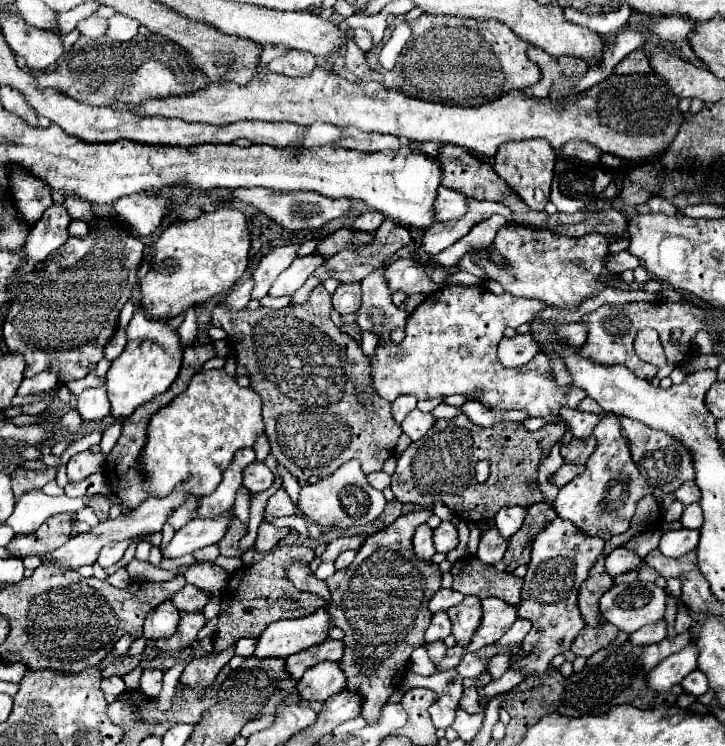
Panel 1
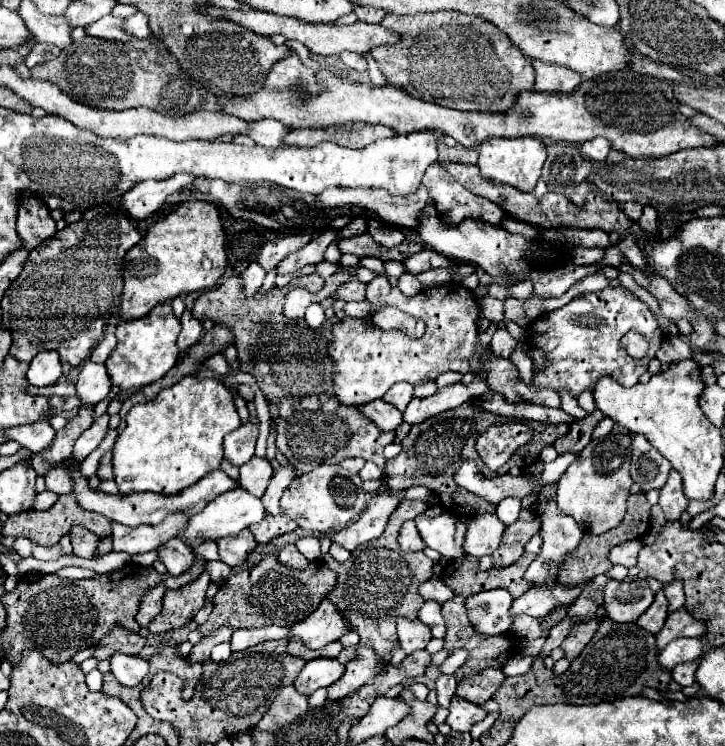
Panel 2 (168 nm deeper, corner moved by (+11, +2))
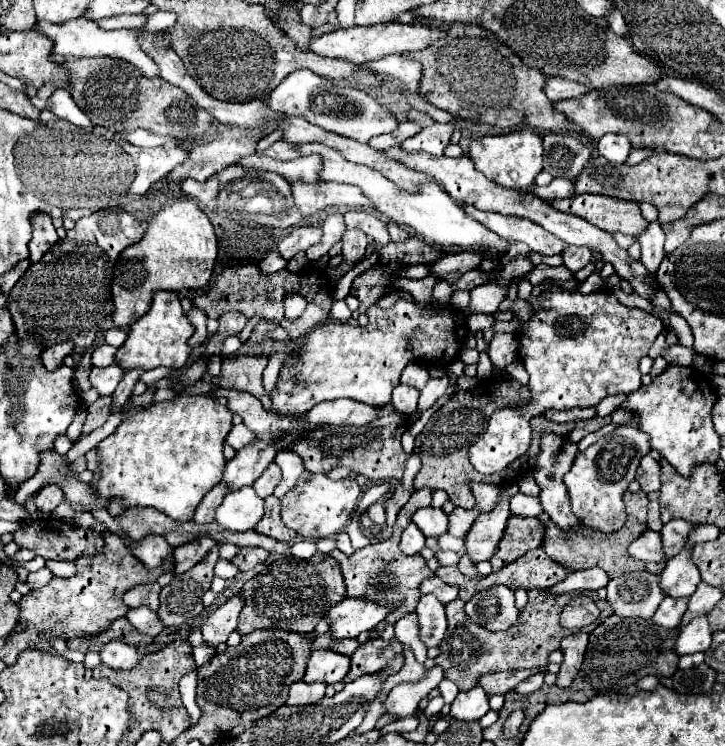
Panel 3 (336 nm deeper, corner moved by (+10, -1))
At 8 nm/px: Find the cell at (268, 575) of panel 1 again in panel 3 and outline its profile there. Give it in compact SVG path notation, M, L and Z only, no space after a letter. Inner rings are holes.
M315 553L303 561L293 555L281 555L269 563L263 573L249 579L241 591L245 607L239 615L237 631L247 635L257 629L285 629L295 633L311 633L315 625L325 617L329 607L345 599L345 583L339 563L329 553Z

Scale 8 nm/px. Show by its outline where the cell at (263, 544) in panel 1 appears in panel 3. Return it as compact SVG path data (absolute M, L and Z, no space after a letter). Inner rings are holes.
M273 495L267 497L265 499L265 515L263 515L261 523L257 523L255 531L263 533L263 535L269 535L269 537L273 537L277 541L291 543L297 535L283 525L279 511L281 511L281 501L277 497L273 497Z

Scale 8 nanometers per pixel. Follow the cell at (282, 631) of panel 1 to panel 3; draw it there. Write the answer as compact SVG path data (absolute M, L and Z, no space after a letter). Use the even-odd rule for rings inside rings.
M347 597L339 605L331 607L325 617L329 619L331 633L337 639L345 639L357 637L359 633L377 627L389 615L389 611L393 611L393 607L397 605L379 605L371 599Z

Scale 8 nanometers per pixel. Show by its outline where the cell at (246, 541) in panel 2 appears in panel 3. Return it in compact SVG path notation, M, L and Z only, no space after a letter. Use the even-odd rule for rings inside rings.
M247 547L233 559L233 563L239 567L239 571L249 571L255 565L263 563L267 557L269 557L269 551L259 549L259 547Z

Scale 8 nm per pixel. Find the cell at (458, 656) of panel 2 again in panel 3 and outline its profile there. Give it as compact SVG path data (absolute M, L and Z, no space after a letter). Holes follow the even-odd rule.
M433 667L433 669L427 669L423 679L415 681L415 683L399 683L391 689L387 701L385 701L385 707L387 707L387 713L395 715L397 719L403 719L411 713L415 713L419 709L419 701L423 697L427 697L443 679L443 671L441 667Z

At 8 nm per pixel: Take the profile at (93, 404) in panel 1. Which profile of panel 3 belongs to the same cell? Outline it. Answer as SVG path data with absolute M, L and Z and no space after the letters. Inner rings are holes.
M113 363L105 369L93 367L89 381L99 391L99 395L111 395L115 391L115 387L119 385L119 381L123 379L123 375L125 375L125 371L121 371L121 367L117 367L117 363Z

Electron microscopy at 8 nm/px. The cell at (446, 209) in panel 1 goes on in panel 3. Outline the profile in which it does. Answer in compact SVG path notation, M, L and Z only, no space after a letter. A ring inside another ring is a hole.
M291 183L293 199L301 215L313 215L325 207L365 207L367 211L375 211L371 201L359 191L359 187L343 185L343 183Z

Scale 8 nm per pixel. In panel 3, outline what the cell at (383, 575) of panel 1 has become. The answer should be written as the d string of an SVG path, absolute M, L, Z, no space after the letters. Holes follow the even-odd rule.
M429 487L419 489L419 491L413 491L411 499L401 509L401 515L397 515L397 523L393 527L391 539L387 539L383 543L369 545L365 549L357 549L353 555L345 555L339 549L333 549L331 551L331 555L341 565L341 571L343 571L343 577L345 577L345 585L347 585L347 595L349 597L369 597L369 599L373 599L377 603L399 603L399 607L391 615L387 615L387 619L381 625L377 625L375 637L381 635L381 631L385 629L387 623L395 623L397 619L401 619L409 611L415 611L415 605L417 605L417 601L421 597L419 585L425 579L433 577L433 571L427 567L427 563L425 563L425 559L421 555L405 555L399 549L401 531L407 527L407 523L411 521L411 515L417 509L431 505L431 495L433 495L433 489L429 489Z

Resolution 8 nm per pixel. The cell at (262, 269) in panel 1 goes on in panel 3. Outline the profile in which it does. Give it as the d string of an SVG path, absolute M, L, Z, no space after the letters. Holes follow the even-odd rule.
M299 227L293 229L285 239L279 241L279 251L285 259L295 257L301 251L307 251L313 243L317 243L321 239L323 231L321 227Z

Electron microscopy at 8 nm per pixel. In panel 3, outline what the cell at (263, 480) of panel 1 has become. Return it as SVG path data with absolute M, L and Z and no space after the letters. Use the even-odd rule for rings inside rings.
M271 463L267 467L267 471L253 483L253 487L255 487L257 495L265 499L265 497L273 495L273 491L275 491L275 487L277 487L279 481L281 481L281 469L277 467L277 463Z

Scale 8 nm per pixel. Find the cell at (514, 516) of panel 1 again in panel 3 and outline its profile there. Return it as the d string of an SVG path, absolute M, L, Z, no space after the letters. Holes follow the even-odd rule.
M515 493L511 497L511 515L521 515L521 517L537 517L543 513L541 501L537 497L525 495L525 493Z

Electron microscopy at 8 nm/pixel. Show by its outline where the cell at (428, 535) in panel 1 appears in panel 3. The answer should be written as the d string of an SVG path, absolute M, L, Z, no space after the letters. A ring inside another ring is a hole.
M409 523L401 535L401 551L405 555L415 555L425 547L425 535L419 531L415 523Z

